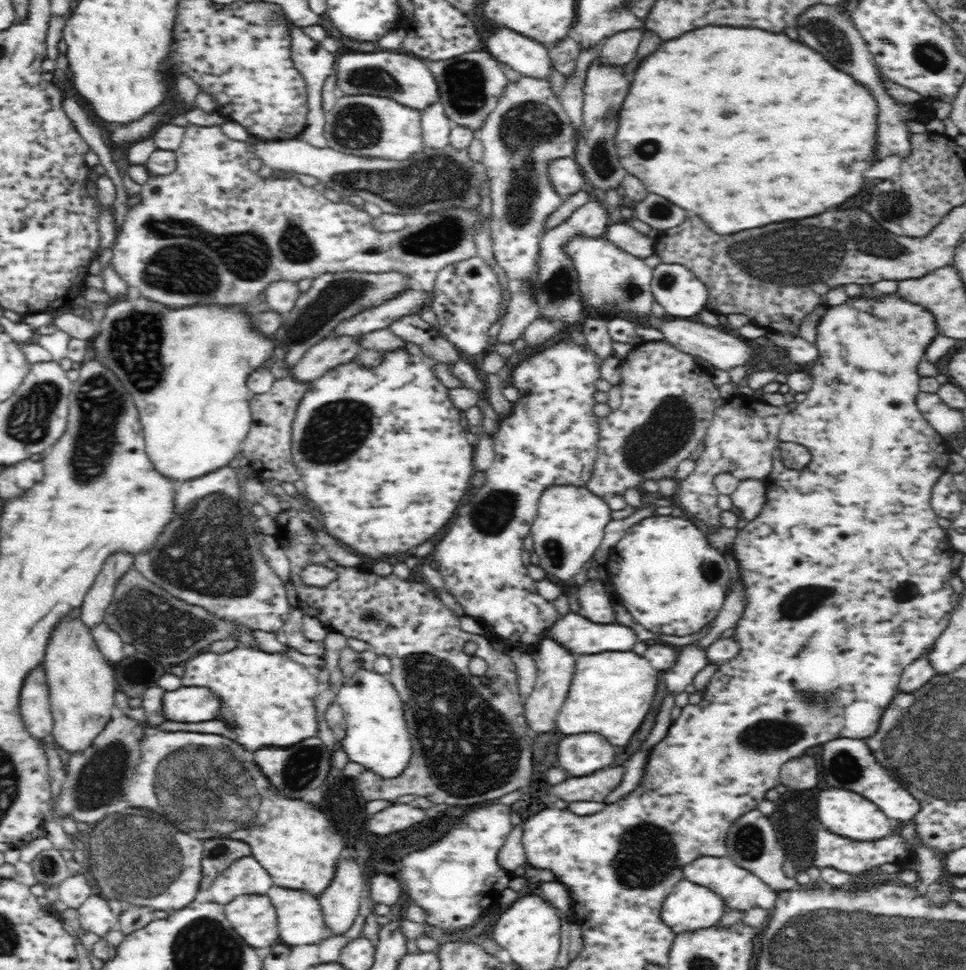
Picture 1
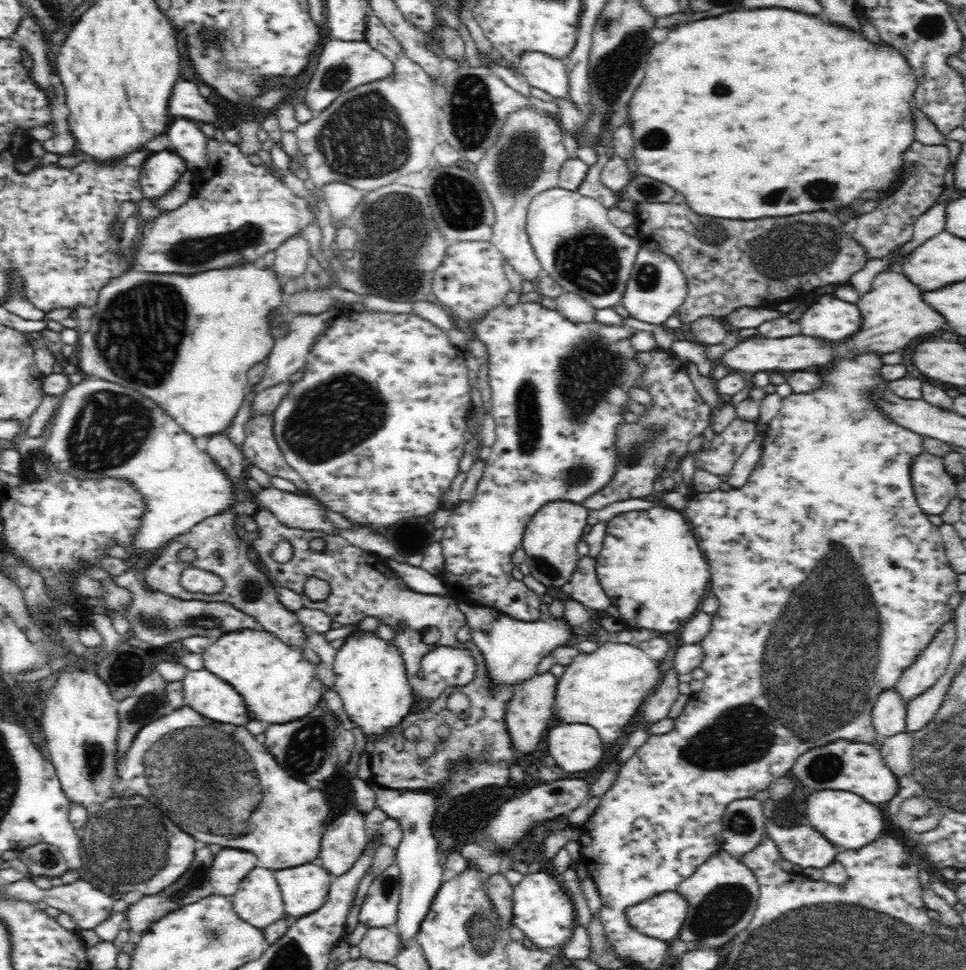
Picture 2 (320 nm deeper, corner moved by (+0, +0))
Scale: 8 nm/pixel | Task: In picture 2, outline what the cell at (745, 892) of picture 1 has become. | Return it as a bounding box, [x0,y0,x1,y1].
[677,849,760,950]

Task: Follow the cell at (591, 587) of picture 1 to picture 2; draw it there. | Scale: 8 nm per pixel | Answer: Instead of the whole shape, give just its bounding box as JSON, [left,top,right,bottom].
[570,557,610,610]

